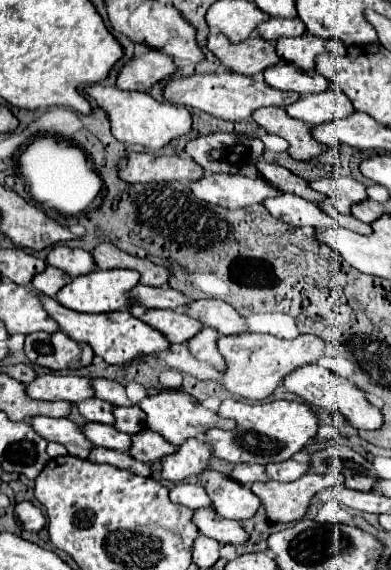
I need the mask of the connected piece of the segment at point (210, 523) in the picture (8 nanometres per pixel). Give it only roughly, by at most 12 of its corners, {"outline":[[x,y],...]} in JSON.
{"outline":[[197,509],[193,521],[205,537],[243,545],[249,533],[239,521],[213,509]]}

